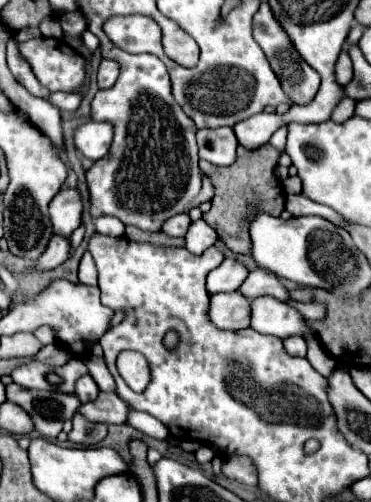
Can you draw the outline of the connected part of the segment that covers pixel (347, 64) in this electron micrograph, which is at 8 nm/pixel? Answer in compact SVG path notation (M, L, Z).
M342 50L342 52L340 52L340 58L338 58L338 62L336 62L336 82L338 82L340 86L344 86L344 84L348 84L350 80L352 80L352 60L350 60L348 52Z

